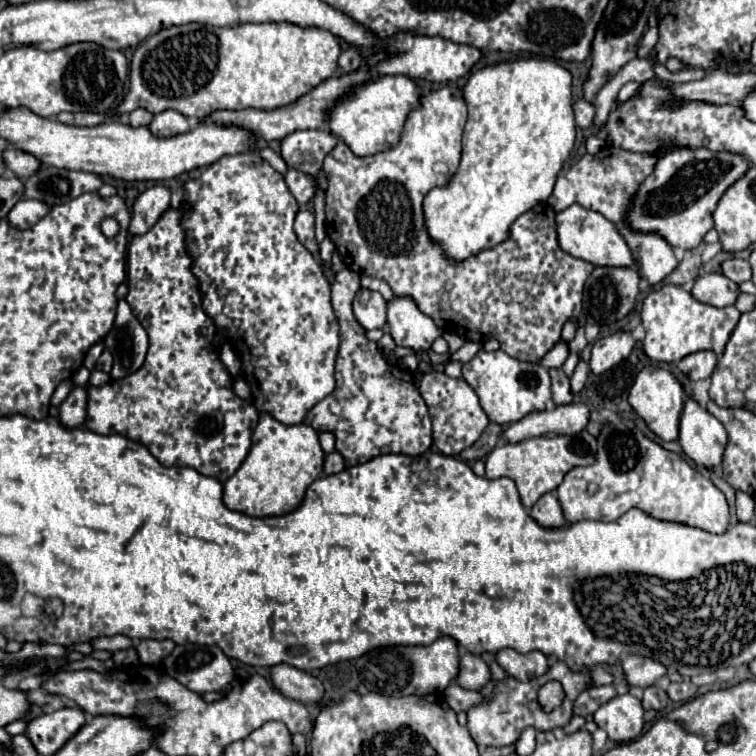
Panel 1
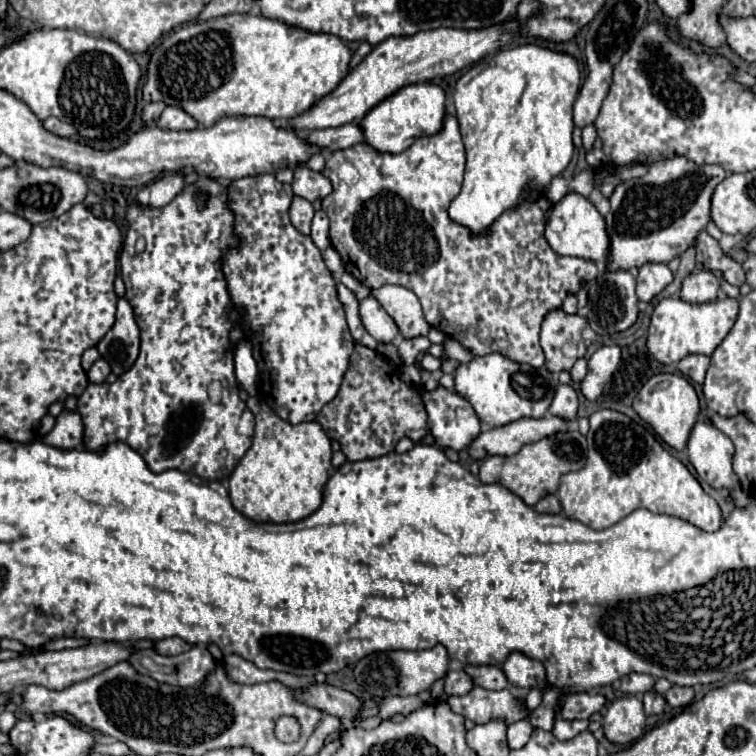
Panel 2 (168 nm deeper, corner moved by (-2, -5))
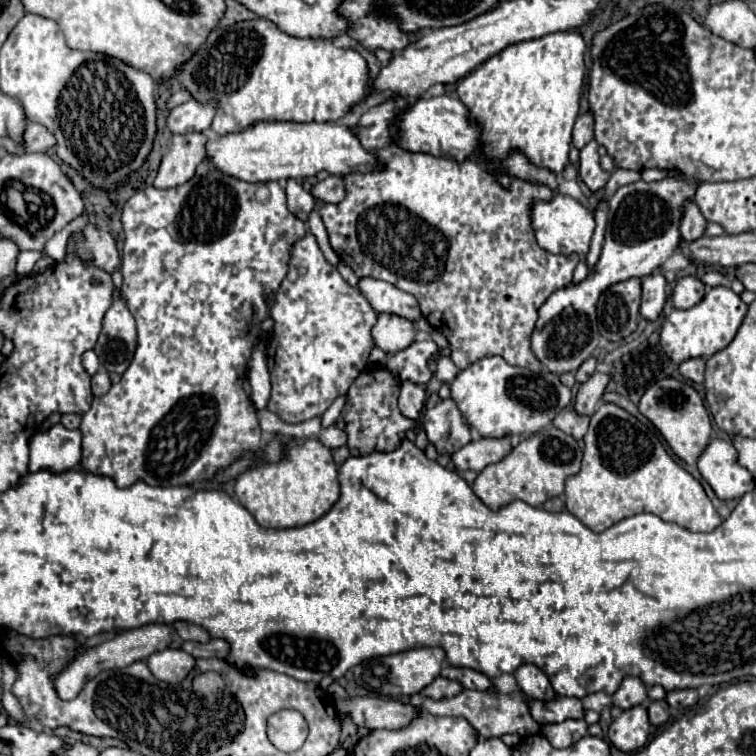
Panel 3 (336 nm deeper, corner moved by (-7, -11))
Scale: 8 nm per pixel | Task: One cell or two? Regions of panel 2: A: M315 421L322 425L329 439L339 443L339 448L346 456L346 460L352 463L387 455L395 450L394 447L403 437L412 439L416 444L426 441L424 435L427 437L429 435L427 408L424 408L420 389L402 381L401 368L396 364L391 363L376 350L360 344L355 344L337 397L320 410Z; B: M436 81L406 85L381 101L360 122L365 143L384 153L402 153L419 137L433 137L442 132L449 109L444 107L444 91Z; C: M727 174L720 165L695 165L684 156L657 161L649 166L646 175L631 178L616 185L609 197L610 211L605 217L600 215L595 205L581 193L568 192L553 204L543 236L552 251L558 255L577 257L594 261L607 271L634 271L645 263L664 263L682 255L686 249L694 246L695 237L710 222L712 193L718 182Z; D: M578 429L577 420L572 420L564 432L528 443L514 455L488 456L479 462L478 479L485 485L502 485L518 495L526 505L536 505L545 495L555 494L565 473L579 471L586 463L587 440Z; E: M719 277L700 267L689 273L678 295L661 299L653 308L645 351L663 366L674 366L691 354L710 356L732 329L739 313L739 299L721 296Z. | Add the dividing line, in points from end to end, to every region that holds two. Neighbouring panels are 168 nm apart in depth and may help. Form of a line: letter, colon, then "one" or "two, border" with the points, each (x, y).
A: one
B: one
C: two, border (603, 217), (605, 233), (609, 240), (609, 252), (603, 265)
D: one
E: two, border (678, 295), (680, 298), (692, 303), (708, 302), (721, 296)

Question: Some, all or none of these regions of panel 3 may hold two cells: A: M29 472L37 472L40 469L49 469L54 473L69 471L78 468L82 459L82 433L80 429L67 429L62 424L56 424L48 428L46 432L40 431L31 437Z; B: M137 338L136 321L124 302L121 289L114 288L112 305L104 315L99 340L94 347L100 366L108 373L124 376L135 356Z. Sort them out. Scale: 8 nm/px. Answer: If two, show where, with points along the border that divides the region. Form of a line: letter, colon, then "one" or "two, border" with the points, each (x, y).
A: one
B: one

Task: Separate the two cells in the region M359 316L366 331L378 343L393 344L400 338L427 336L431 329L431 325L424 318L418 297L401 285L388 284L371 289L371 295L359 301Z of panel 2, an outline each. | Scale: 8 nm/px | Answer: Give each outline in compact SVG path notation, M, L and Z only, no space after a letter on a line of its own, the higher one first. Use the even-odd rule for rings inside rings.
M388 284L371 289L371 294L398 325L400 338L429 334L431 325L424 318L420 300L413 291L401 285Z
M372 294L359 301L359 316L366 331L378 343L393 344L400 339L398 325Z

